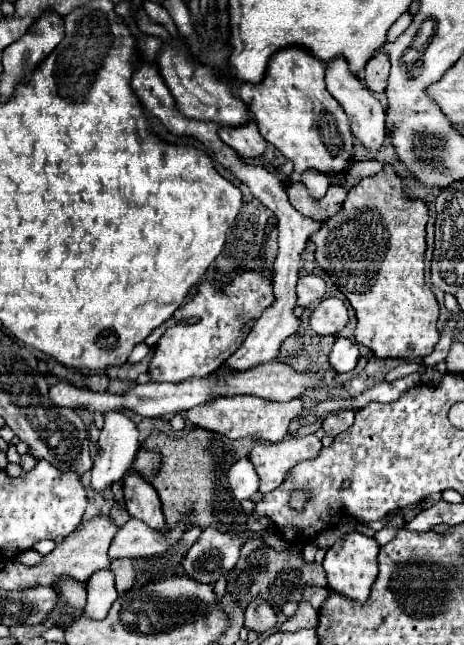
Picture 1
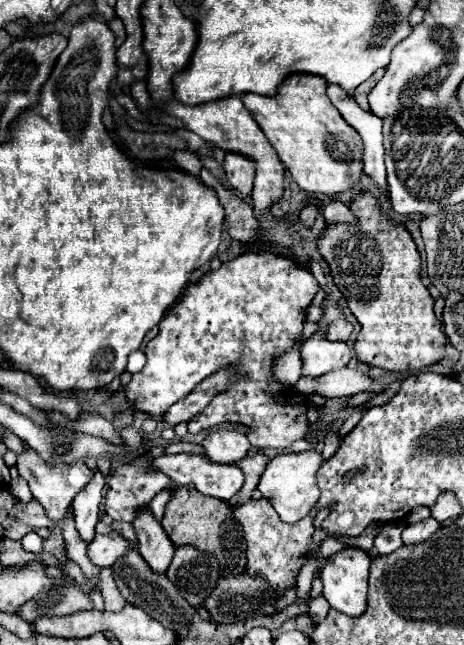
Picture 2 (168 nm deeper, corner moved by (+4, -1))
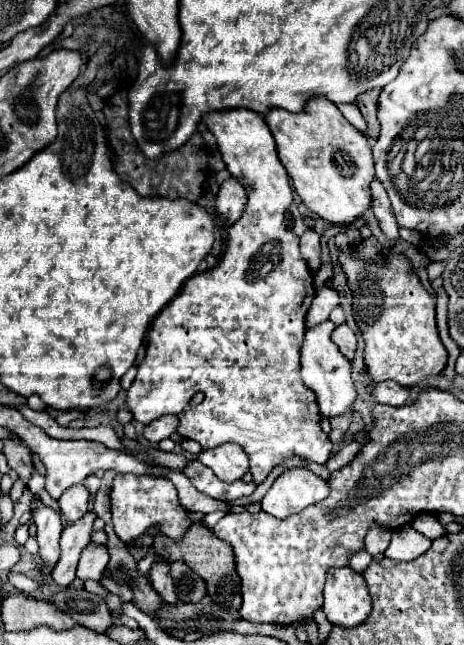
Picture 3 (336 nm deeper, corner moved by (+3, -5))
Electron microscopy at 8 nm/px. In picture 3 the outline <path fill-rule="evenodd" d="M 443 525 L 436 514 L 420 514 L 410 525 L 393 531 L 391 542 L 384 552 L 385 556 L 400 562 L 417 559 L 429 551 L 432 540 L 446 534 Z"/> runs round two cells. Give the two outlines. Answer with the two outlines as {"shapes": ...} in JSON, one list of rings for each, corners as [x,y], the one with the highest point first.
{"shapes":[[[[430,513],[420,514],[420,516],[415,517],[414,520],[410,522],[410,526],[412,526],[413,529],[429,538],[429,540],[437,540],[437,538],[446,534],[443,525],[444,524],[439,522],[436,514],[431,515]]],[[[405,525],[393,531],[391,542],[384,554],[389,559],[407,562],[429,551],[431,543],[432,540],[417,532],[412,526]]]]}

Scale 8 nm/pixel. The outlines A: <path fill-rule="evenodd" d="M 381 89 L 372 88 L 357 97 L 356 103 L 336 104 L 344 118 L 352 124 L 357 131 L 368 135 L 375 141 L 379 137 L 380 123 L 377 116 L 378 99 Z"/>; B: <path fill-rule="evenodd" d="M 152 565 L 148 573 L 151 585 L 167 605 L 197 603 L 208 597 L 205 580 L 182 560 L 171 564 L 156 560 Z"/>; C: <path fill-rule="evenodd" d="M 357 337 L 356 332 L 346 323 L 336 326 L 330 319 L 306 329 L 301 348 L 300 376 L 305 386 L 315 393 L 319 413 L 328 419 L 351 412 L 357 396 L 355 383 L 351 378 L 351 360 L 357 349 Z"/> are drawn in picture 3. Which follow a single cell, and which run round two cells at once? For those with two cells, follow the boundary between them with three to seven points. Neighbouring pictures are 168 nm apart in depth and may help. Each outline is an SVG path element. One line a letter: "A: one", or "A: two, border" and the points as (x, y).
A: two, border (356, 103), (358, 110), (366, 121), (366, 133)
B: two, border (171, 564), (169, 566), (169, 574), (173, 583), (173, 591), (179, 601)
C: two, border (336, 326), (331, 332), (332, 341), (350, 360)

